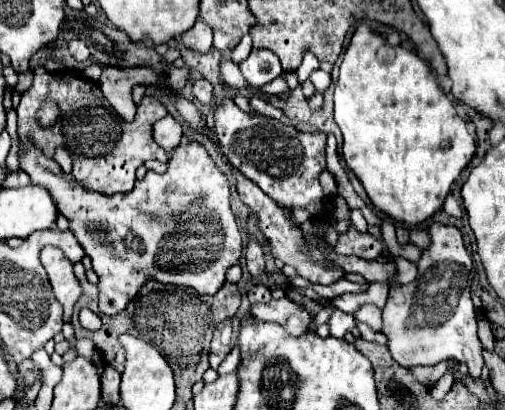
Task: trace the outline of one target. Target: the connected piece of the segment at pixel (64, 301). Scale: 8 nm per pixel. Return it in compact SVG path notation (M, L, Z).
M45 246L41 250L41 264L49 274L49 282L53 286L57 302L63 306L63 320L69 322L73 304L81 296L81 286L73 274L73 264L55 246Z

